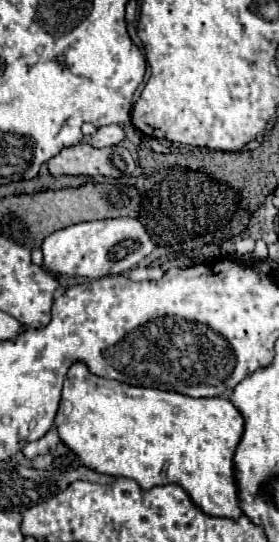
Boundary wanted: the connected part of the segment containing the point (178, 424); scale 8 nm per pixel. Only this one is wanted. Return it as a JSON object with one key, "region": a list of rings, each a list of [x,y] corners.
{"region":[[[75,361],[67,373],[67,383],[63,385],[63,395],[61,395],[61,407],[57,411],[57,417],[55,417],[55,427],[59,429],[59,437],[61,441],[93,471],[97,473],[105,473],[105,475],[113,475],[113,477],[129,477],[129,479],[135,479],[141,489],[151,489],[155,485],[167,485],[167,483],[177,483],[181,485],[189,497],[193,499],[193,503],[203,509],[207,515],[213,515],[213,517],[227,517],[227,519],[239,519],[241,517],[241,509],[239,509],[239,497],[237,497],[237,483],[235,483],[235,477],[233,477],[233,453],[235,453],[235,447],[243,435],[243,417],[241,413],[235,409],[235,405],[225,399],[225,397],[201,397],[201,399],[195,399],[195,397],[187,397],[187,395],[181,395],[181,393],[171,393],[171,391],[161,391],[161,389],[147,389],[147,387],[133,387],[133,385],[123,385],[121,381],[113,381],[113,379],[103,379],[103,377],[97,377],[93,375],[85,363],[81,361]]]}

